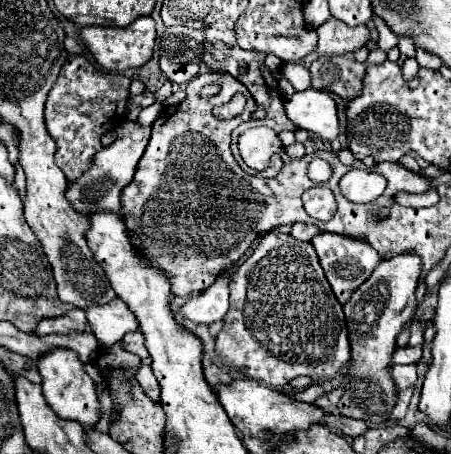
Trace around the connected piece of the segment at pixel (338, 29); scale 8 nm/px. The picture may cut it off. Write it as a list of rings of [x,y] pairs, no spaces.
[[[329,20],[325,22],[319,30],[319,46],[315,52],[323,56],[333,56],[333,54],[347,54],[353,52],[369,42],[369,28],[367,26],[347,26],[341,24],[339,20]]]

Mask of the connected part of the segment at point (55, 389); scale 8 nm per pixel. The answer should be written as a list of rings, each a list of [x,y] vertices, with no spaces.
[[[55,348],[53,352],[49,352],[49,356],[41,356],[37,366],[43,376],[43,396],[51,404],[53,412],[63,420],[75,420],[83,426],[93,428],[101,418],[101,406],[97,400],[95,382],[83,370],[83,362],[77,360],[77,354],[69,352],[67,348]]]

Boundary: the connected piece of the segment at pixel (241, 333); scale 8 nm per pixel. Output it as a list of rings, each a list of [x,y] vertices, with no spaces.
[[[271,230],[261,238],[253,254],[237,268],[231,278],[231,306],[223,320],[223,330],[217,334],[215,352],[219,360],[251,380],[261,380],[271,386],[285,386],[297,376],[309,376],[313,382],[327,382],[339,374],[349,362],[351,348],[345,328],[345,318],[339,300],[335,298],[313,244],[301,242],[291,234]]]

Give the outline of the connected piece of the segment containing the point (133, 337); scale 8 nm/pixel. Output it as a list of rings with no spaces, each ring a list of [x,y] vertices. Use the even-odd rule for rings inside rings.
[[[137,330],[137,332],[129,332],[129,334],[125,334],[123,340],[121,340],[121,344],[123,344],[123,348],[125,348],[127,352],[137,354],[139,358],[147,358],[147,356],[149,356],[149,354],[147,354],[147,348],[145,348],[143,334],[141,334],[139,330]]]

